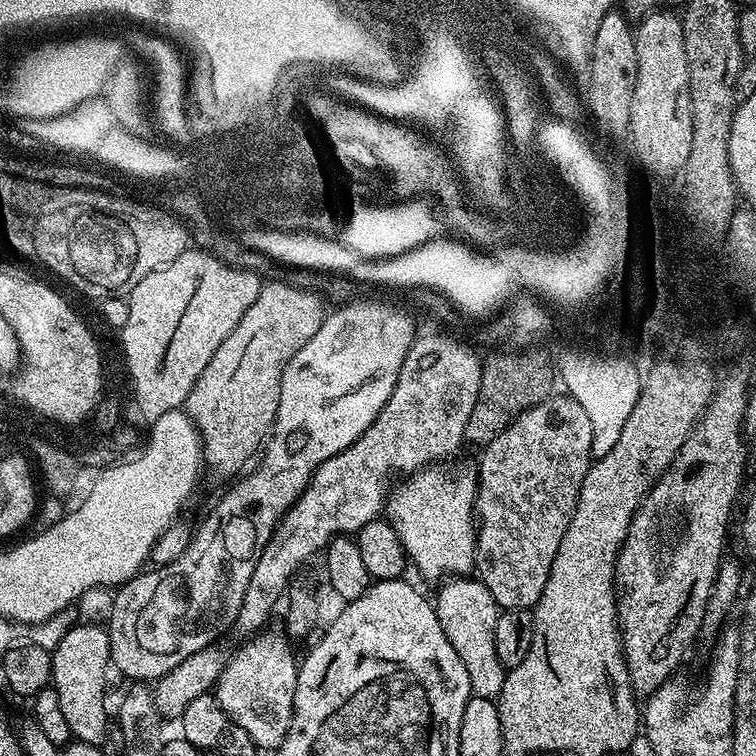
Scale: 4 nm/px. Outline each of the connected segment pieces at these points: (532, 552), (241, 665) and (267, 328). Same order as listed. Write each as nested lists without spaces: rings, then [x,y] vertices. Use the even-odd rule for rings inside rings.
[[[567,394],[553,395],[535,404],[530,410],[513,420],[512,425],[483,445],[478,463],[476,485],[476,567],[475,575],[490,590],[501,609],[535,609],[538,598],[550,578],[550,566],[562,546],[562,534],[570,526],[570,518],[576,509],[578,494],[584,485],[589,468],[594,463],[592,455],[592,431],[590,414],[578,406]]]
[[[256,634],[243,642],[245,644],[240,649],[236,648],[229,655],[228,663],[214,687],[214,695],[216,701],[222,706],[222,710],[226,710],[229,718],[238,722],[238,726],[242,726],[242,730],[246,730],[246,734],[250,734],[257,749],[275,750],[279,748],[280,743],[284,741],[290,730],[292,711],[294,710],[294,686],[296,685],[298,660],[297,657],[292,657],[291,650],[280,640],[263,640],[260,634]]]
[[[291,282],[265,283],[254,306],[242,314],[242,322],[214,350],[214,358],[194,382],[184,408],[200,429],[207,463],[212,463],[218,475],[235,477],[243,473],[249,467],[248,459],[261,451],[276,422],[282,374],[290,358],[318,334],[325,315],[325,301],[315,291],[310,290],[310,298],[308,292],[306,298],[296,298],[296,285]]]

